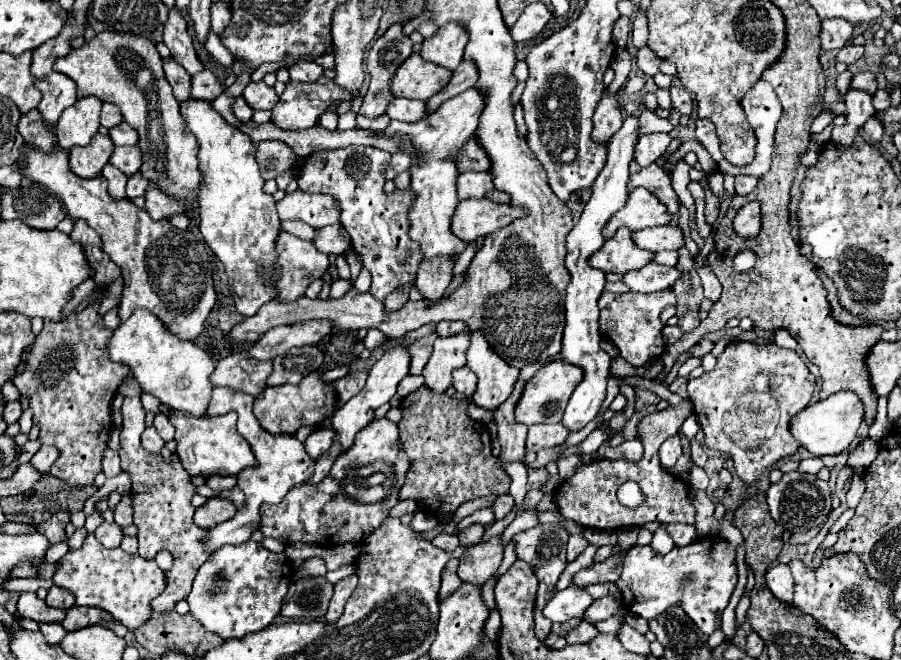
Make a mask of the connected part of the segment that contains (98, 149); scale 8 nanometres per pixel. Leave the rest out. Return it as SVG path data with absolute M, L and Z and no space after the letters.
M96 133L86 147L74 147L68 151L68 165L70 171L82 179L92 179L100 175L102 167L108 163L114 145L108 135Z

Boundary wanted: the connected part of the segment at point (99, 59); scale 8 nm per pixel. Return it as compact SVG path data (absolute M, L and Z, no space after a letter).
M102 31L96 33L94 39L86 41L80 49L72 49L66 57L58 57L54 63L54 71L68 75L78 85L78 97L94 95L102 101L114 103L120 107L124 121L132 125L140 135L140 151L142 151L142 173L148 177L148 181L156 183L158 189L168 193L176 199L188 199L194 201L198 197L202 173L198 169L198 143L192 133L186 133L184 117L180 115L180 103L172 95L172 87L164 77L162 71L162 57L154 45L154 41L132 35L132 33L116 33L116 31Z

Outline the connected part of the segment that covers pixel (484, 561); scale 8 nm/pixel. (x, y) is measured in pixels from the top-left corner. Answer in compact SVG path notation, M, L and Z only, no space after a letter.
M500 537L470 547L460 559L458 577L462 579L462 583L472 583L482 587L500 567L502 553L504 547L500 543Z

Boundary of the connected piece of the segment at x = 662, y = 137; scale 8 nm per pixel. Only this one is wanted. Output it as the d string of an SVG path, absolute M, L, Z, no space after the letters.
M650 133L650 135L642 135L636 143L636 151L634 151L634 159L638 161L640 167L648 167L650 163L654 163L658 157L662 157L670 145L672 137L666 133Z

